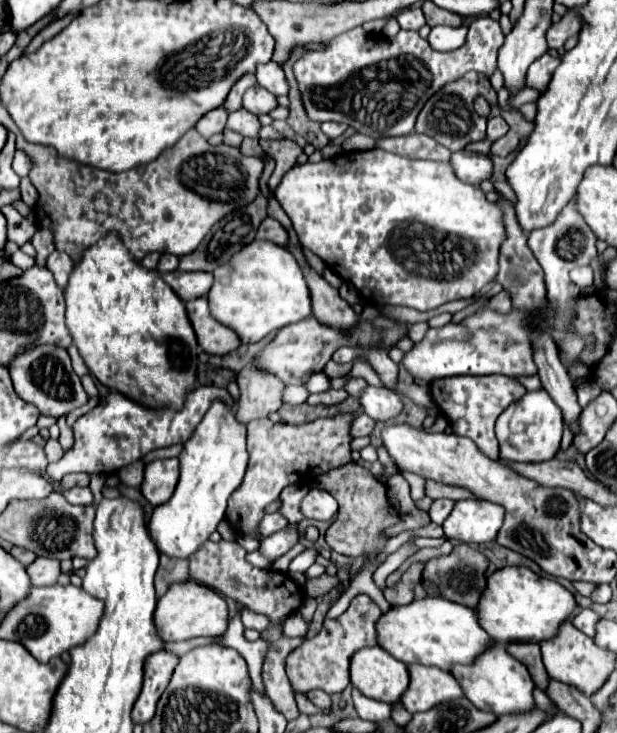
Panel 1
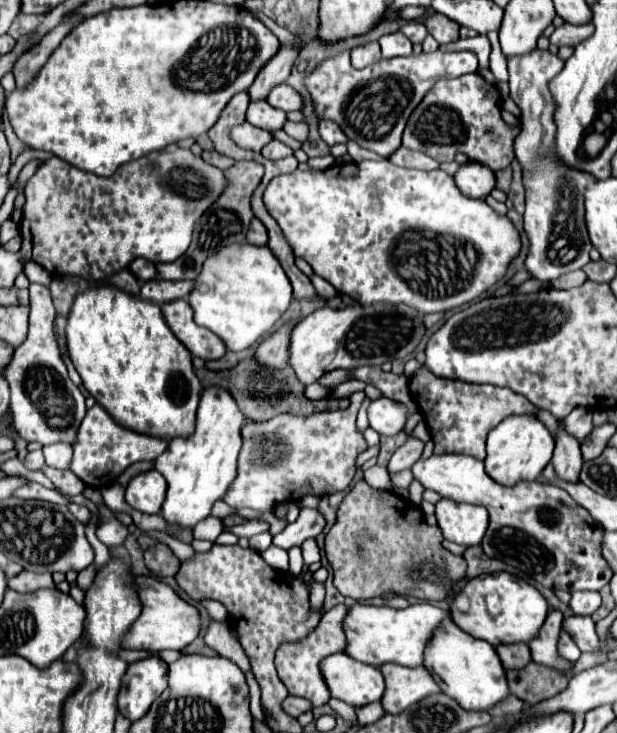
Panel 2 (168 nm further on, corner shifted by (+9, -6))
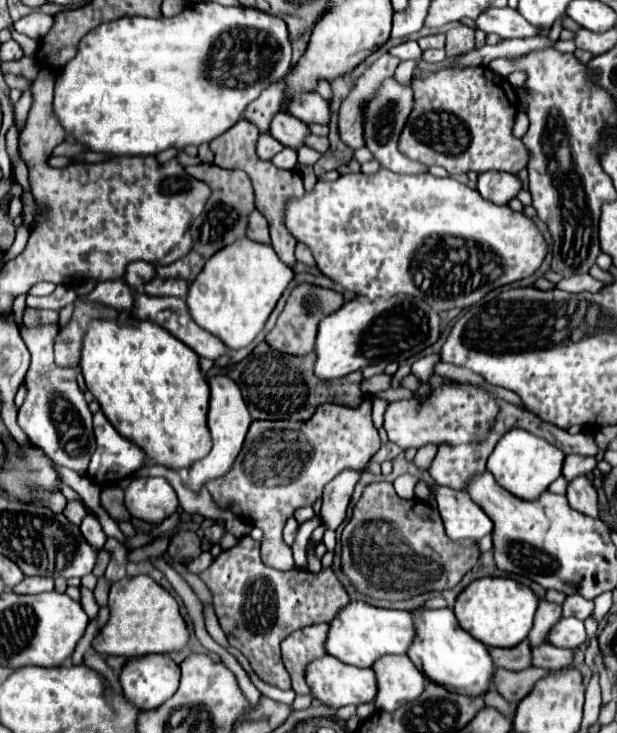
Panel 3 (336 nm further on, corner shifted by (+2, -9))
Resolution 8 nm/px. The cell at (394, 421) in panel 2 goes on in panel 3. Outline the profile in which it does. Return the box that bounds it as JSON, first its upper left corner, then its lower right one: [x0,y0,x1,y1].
[385,383,499,449]

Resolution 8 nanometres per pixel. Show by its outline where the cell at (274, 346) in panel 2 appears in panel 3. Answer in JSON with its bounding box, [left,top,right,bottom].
[267,283,345,355]

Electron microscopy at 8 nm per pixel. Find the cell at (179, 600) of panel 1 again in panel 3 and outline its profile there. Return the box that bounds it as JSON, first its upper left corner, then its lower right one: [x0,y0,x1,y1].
[91,575,189,657]

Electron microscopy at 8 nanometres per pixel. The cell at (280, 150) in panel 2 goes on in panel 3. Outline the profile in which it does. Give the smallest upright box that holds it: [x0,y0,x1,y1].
[271,147,297,169]

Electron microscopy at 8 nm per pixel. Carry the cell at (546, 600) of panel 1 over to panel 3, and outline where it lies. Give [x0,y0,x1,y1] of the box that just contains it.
[455,577,537,647]

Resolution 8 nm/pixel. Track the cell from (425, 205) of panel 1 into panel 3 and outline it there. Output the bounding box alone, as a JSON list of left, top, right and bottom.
[287,167,547,313]

